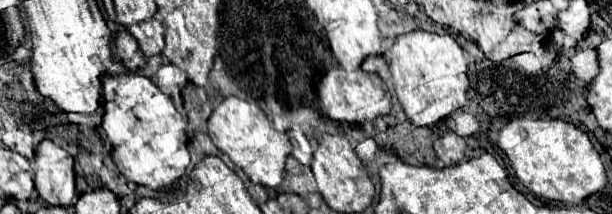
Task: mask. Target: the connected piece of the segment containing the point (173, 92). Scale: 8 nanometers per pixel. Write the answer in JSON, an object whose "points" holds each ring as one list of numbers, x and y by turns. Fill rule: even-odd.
{"points":[[165,62,165,64,157,70,157,86,161,88,163,94,167,94,167,96,173,100,173,104,175,104,175,108,177,108,179,112,183,112,181,90,185,88,185,84,187,84,187,74,185,74,181,68,177,68,175,64]]}

